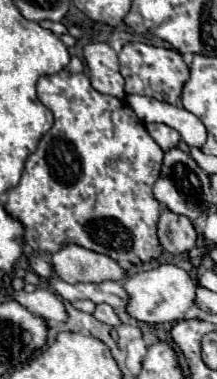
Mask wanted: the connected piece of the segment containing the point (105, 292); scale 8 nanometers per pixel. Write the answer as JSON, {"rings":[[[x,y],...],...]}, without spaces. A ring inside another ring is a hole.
{"rings":[[[50,277],[50,287],[62,295],[66,301],[76,299],[88,299],[94,303],[108,303],[114,309],[126,311],[126,291],[122,291],[122,283],[104,281],[104,283],[76,283],[70,285],[66,281],[60,281],[60,277]]]}

